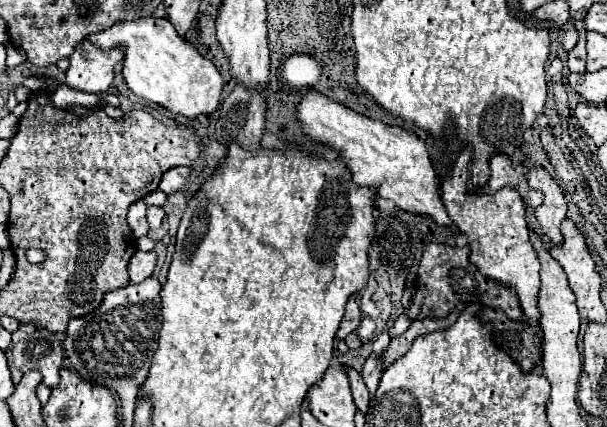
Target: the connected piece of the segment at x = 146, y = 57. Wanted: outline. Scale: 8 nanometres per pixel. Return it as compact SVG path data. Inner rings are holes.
M152 16L140 18L138 22L118 22L110 30L92 34L88 40L98 44L100 48L126 46L122 72L128 88L136 96L160 104L172 114L190 120L198 118L200 114L208 116L218 110L220 90L224 86L220 72L190 42L176 34L170 20Z

